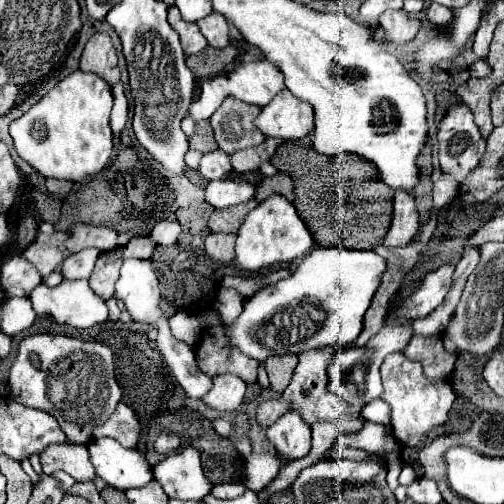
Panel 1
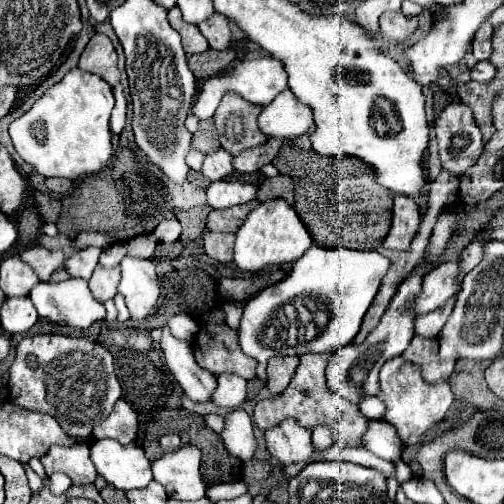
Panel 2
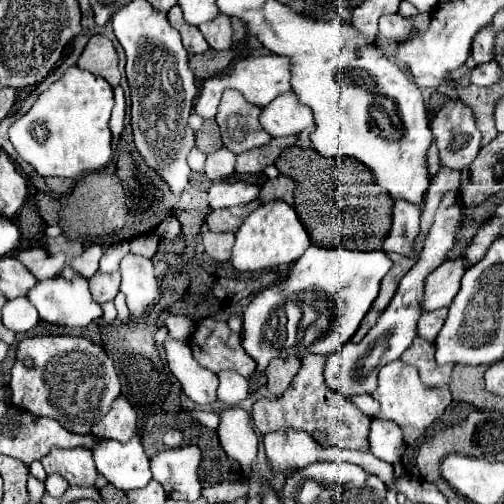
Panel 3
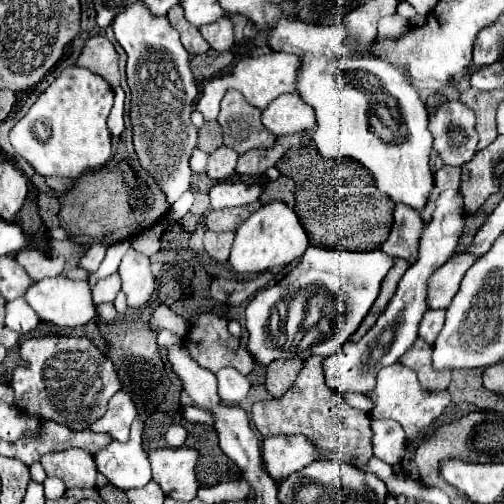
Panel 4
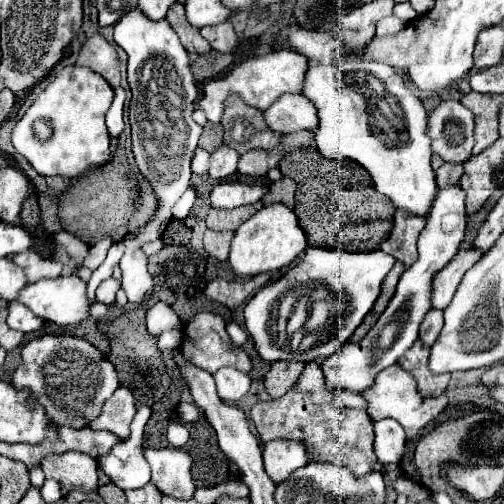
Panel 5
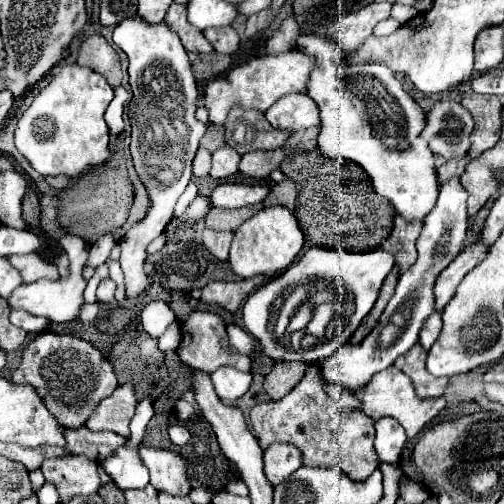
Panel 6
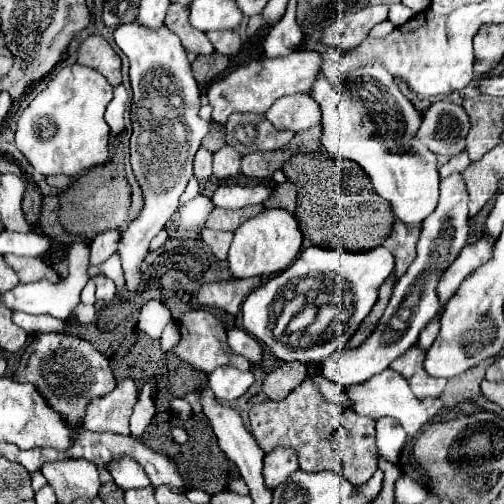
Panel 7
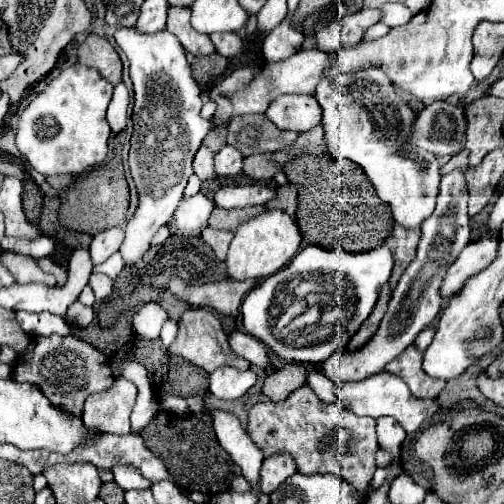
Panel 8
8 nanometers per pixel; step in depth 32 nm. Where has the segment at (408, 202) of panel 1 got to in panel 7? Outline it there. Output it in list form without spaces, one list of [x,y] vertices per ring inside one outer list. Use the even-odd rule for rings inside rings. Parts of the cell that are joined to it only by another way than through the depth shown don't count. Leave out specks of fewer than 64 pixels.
[[[394,222],[394,230],[392,234],[384,240],[384,246],[392,252],[396,266],[394,266],[394,282],[402,276],[402,272],[406,272],[406,268],[412,264],[412,260],[416,258],[416,242],[420,236],[420,226],[416,228],[408,228],[402,222]]]

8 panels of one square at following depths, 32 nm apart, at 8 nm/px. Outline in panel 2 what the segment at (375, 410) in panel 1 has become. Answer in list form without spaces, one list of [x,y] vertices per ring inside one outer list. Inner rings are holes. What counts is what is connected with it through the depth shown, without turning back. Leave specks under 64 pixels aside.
[[[374,396],[372,398],[368,398],[368,400],[362,400],[360,404],[360,412],[366,416],[366,418],[370,418],[370,420],[382,420],[382,414],[384,414],[384,404],[380,402],[380,400],[376,400]]]

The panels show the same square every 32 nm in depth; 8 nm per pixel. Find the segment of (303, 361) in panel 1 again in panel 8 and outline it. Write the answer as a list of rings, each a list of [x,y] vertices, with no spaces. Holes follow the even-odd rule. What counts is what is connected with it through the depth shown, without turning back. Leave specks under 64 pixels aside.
[[[302,386],[284,402],[254,404],[248,410],[246,432],[266,458],[290,454],[300,474],[338,474],[362,500],[368,498],[370,482],[376,472],[374,454],[378,450],[374,418],[356,416],[340,404],[324,404],[308,386]]]

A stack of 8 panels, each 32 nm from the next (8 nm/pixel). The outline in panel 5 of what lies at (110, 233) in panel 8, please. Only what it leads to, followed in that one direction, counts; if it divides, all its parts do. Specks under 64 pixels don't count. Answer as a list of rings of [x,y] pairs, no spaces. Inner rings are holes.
[[[108,236],[108,238],[102,238],[100,242],[96,242],[94,246],[90,246],[90,252],[88,252],[86,260],[84,260],[84,266],[88,266],[90,270],[96,270],[104,262],[104,258],[106,258],[106,254],[108,254],[108,250],[110,250],[112,244],[114,242]]]

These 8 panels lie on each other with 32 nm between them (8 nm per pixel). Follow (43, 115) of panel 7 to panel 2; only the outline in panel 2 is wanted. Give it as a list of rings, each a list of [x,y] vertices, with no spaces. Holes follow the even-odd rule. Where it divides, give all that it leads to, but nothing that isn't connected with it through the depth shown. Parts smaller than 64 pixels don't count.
[[[72,68],[60,82],[50,86],[36,104],[18,120],[10,124],[10,138],[24,162],[44,176],[58,176],[78,180],[100,172],[110,156],[110,112],[114,106],[112,88],[96,74]]]

